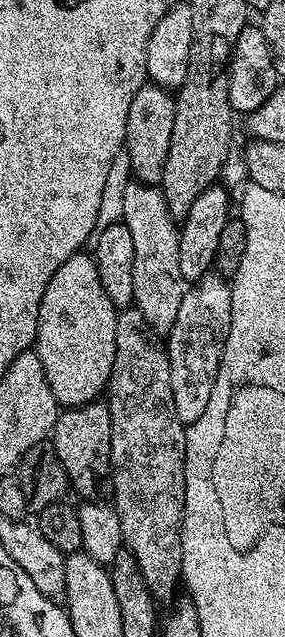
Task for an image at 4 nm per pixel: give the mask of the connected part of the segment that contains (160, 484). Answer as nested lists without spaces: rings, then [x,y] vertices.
[[[131,306],[119,311],[116,322],[116,358],[108,385],[112,422],[110,462],[112,481],[114,480],[112,506],[118,511],[125,551],[130,552],[132,558],[136,558],[136,566],[140,566],[140,574],[144,574],[144,582],[155,601],[162,602],[175,599],[174,591],[180,588],[182,580],[182,503],[186,428],[176,414],[176,402],[172,402],[172,374],[166,349],[153,338],[155,339],[151,329],[146,327],[144,314],[140,314],[137,307]]]

